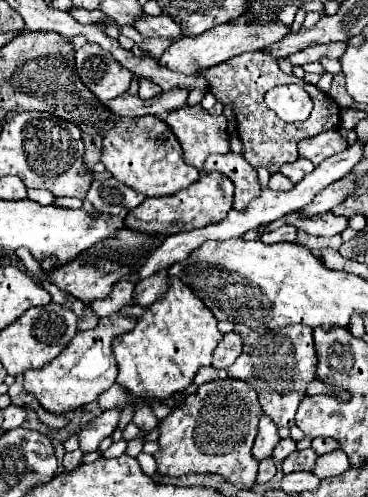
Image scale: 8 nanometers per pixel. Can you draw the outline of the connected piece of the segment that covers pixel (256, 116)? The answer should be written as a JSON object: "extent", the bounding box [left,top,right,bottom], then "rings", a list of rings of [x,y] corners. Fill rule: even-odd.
{"extent":[204,51,340,173],"rings":[[[254,51],[254,53],[232,57],[204,71],[204,77],[208,79],[208,91],[216,95],[216,99],[222,105],[232,107],[234,117],[236,117],[236,131],[242,141],[242,151],[244,151],[242,155],[254,169],[266,167],[270,173],[276,173],[280,171],[284,163],[294,163],[298,159],[300,139],[308,139],[322,131],[332,131],[340,127],[340,107],[332,103],[332,99],[326,93],[322,93],[318,87],[306,83],[304,79],[296,79],[294,75],[282,73],[276,59],[264,51]],[[288,83],[302,83],[304,91],[308,91],[308,95],[314,101],[314,109],[306,121],[284,123],[264,103],[266,91],[270,91],[276,85],[288,85]]]}

